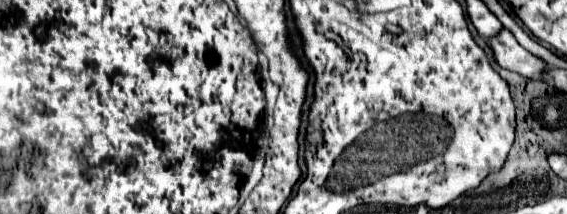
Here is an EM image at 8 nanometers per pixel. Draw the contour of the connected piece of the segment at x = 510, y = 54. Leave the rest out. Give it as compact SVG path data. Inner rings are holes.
M507 29L499 31L495 39L487 39L487 45L493 51L493 57L499 67L515 71L523 77L541 77L549 69L547 63L525 51Z

